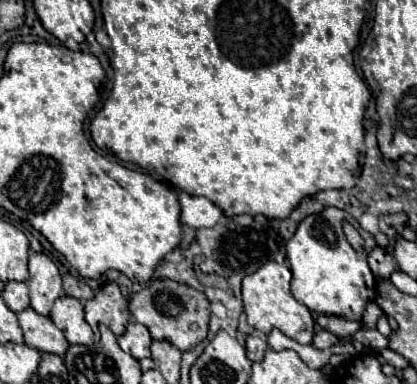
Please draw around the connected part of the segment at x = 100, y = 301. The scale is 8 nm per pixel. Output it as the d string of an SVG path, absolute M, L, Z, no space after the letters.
M107 281L97 295L84 304L85 320L93 329L96 342L100 339L99 325L104 324L119 337L129 323L127 301L117 283Z

